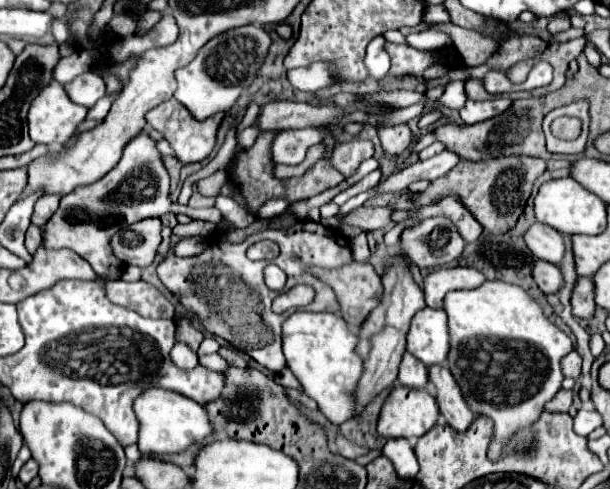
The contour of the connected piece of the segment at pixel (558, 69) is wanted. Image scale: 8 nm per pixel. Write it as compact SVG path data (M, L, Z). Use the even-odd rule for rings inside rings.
M579 38L579 40L569 40L569 42L555 42L551 44L539 58L541 60L549 60L551 66L555 68L555 78L549 86L541 88L541 94L547 94L547 92L553 92L553 90L559 90L563 84L565 84L565 70L567 70L567 64L571 60L575 60L583 48L585 48L587 40L585 38Z

